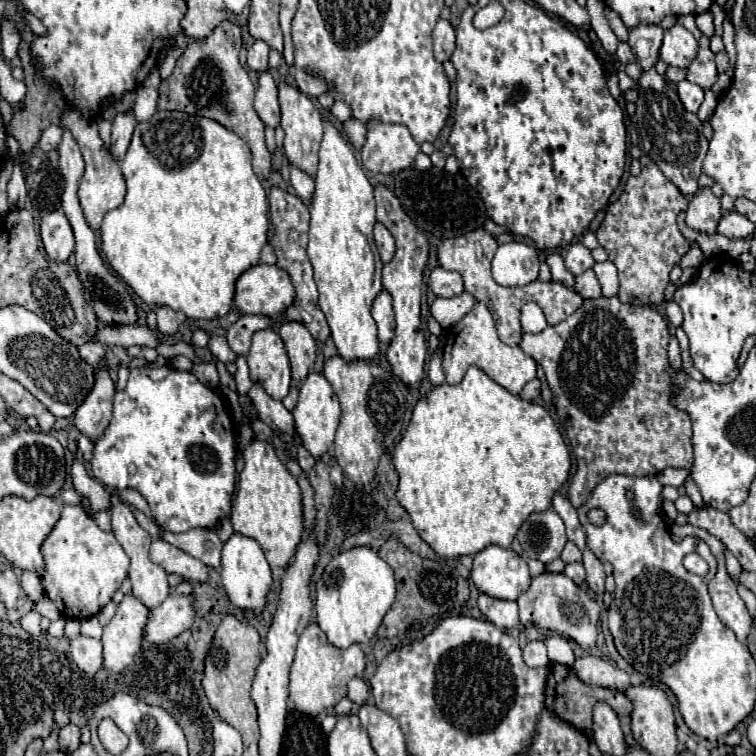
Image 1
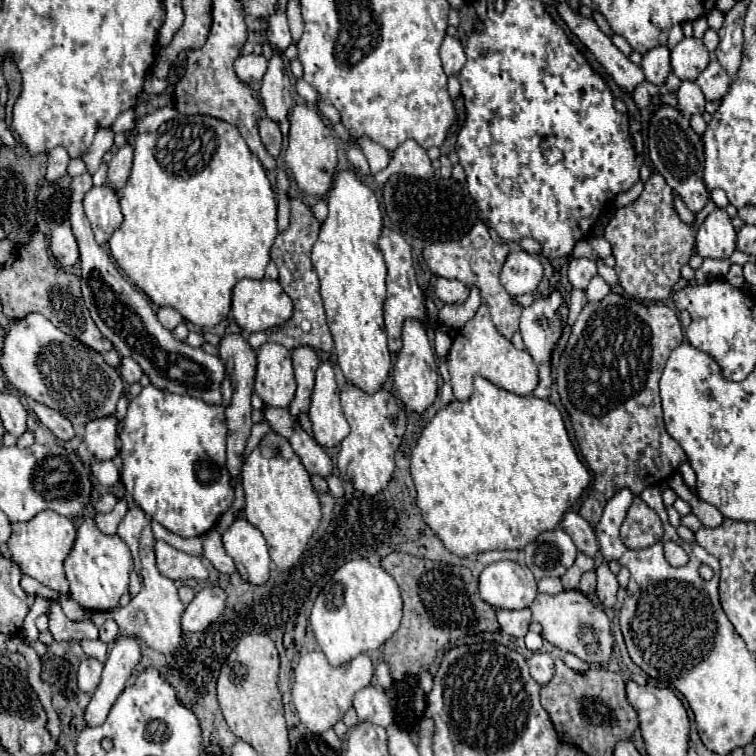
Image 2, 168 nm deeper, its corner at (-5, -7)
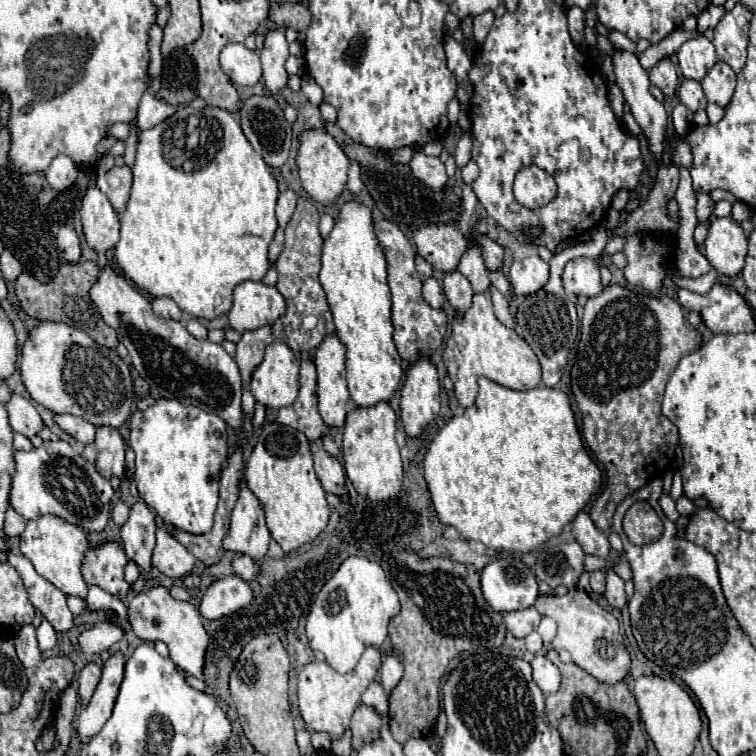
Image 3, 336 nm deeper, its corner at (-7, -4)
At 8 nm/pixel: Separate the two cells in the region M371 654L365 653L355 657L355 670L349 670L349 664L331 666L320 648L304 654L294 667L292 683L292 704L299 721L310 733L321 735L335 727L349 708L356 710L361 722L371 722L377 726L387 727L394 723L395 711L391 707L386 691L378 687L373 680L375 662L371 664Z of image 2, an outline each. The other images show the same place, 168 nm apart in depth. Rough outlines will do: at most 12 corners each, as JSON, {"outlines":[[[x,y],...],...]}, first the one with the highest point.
{"outlines":[[[320,648],[294,667],[292,704],[310,733],[335,727],[374,684],[371,654],[331,666]],[[375,683],[356,692],[352,708],[361,722],[387,727],[395,711]]]}

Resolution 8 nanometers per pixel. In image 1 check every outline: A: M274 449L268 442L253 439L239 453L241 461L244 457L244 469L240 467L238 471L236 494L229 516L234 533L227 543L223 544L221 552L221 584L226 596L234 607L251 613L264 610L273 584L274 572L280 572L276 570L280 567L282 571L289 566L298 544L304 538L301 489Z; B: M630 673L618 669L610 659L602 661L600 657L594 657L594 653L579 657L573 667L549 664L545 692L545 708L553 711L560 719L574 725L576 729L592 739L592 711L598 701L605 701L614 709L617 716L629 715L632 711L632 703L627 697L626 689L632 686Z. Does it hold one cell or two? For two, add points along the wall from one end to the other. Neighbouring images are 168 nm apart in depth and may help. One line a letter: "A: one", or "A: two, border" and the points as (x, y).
A: two, border (234, 532), (249, 536), (255, 540), (261, 548), (268, 566), (274, 571)
B: two, border (571, 668), (586, 683), (625, 691)

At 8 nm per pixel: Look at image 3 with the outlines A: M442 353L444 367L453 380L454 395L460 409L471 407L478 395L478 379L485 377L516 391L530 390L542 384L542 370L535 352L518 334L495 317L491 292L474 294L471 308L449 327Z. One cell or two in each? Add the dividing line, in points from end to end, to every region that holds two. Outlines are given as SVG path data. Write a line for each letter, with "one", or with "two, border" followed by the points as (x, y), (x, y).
A: one

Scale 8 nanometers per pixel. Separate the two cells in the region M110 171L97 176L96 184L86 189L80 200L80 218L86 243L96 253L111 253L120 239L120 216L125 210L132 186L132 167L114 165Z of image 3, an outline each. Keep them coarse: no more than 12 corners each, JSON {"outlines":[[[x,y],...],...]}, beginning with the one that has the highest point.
{"outlines":[[[116,164],[95,185],[121,215],[130,197],[132,167]],[[96,187],[80,200],[86,243],[111,253],[120,239],[120,214]]]}

